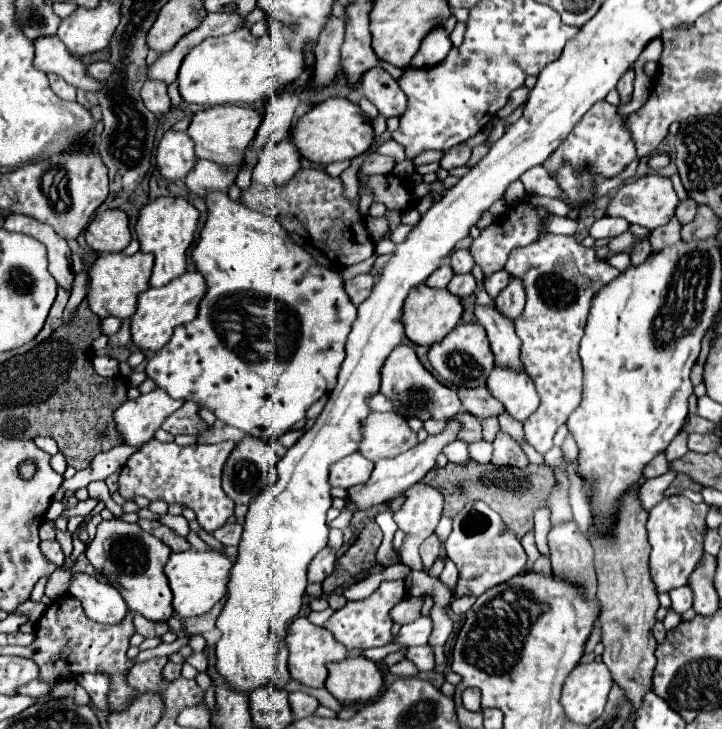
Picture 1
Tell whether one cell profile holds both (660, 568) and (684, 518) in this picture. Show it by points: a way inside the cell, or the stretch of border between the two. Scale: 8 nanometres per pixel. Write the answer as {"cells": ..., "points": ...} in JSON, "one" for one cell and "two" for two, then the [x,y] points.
{"cells":"one","points":[[672,531]]}

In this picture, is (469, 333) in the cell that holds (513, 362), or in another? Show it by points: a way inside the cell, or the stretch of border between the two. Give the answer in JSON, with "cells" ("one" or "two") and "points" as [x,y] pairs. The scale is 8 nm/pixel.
{"cells":"two","points":[[477,323],[483,326],[484,331],[486,331],[487,333],[491,345],[491,350],[494,354],[494,365]]}

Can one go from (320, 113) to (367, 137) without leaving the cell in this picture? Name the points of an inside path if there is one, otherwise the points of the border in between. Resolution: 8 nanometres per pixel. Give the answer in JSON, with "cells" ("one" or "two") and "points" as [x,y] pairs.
{"cells":"one","points":[[365,141]]}

